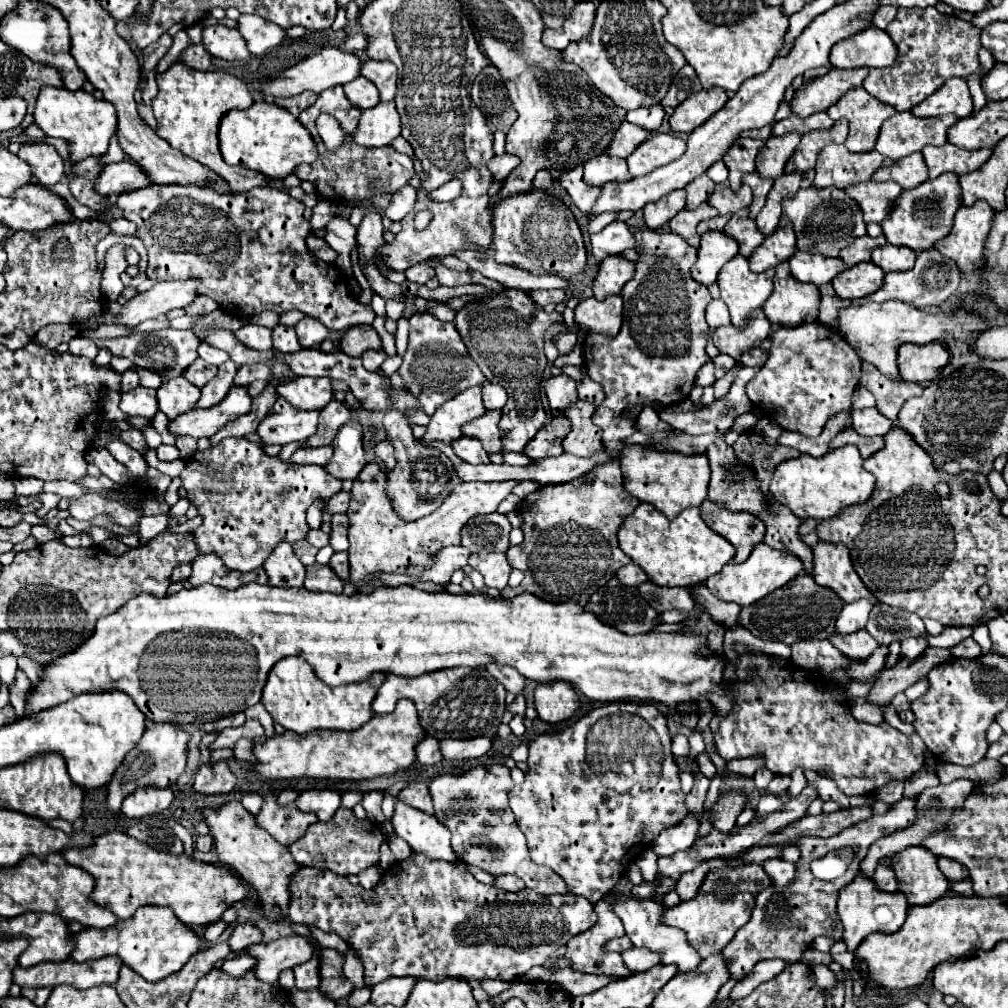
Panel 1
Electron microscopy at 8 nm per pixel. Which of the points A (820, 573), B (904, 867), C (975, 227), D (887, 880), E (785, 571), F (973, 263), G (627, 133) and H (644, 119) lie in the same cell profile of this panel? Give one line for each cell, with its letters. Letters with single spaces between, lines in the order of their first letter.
A
B
C F
D
E
G
H

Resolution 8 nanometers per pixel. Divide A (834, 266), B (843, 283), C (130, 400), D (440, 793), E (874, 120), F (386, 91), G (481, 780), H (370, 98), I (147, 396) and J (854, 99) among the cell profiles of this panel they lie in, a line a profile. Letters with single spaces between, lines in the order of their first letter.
A
B
C I
D G
E J
F
H

